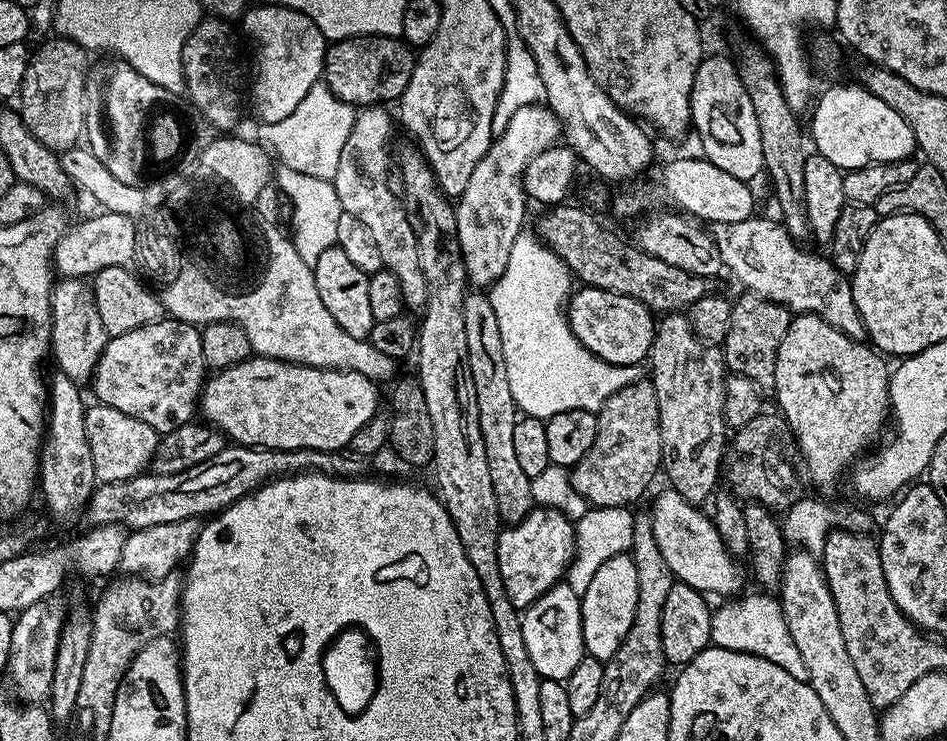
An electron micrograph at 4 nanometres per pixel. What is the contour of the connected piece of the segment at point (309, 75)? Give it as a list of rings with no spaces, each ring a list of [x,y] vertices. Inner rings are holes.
[[[275,2],[260,4],[257,8],[249,7],[243,13],[243,20],[245,30],[252,35],[252,40],[256,43],[256,77],[252,80],[252,108],[260,115],[260,124],[282,122],[282,118],[286,118],[286,114],[290,114],[294,106],[298,106],[298,102],[302,102],[302,98],[310,94],[312,87],[321,83],[324,75],[324,51],[328,49],[329,41],[324,39],[322,30],[318,30],[318,26],[314,26],[314,22],[306,18],[306,14],[293,8],[283,8]]]

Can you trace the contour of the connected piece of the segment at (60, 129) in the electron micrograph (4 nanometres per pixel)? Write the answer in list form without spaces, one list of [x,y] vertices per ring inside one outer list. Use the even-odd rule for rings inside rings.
[[[53,35],[28,58],[26,78],[22,78],[18,111],[26,130],[34,134],[42,146],[57,154],[77,147],[85,135],[85,124],[90,111],[84,105],[84,91],[88,88],[89,53],[76,41]]]

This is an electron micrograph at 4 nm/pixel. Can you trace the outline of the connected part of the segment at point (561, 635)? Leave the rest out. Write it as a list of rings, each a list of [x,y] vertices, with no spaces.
[[[561,582],[546,590],[542,598],[523,609],[520,621],[522,638],[526,642],[530,662],[534,662],[534,670],[538,670],[541,678],[546,680],[567,680],[574,666],[578,666],[578,662],[586,655],[583,644],[581,597],[574,594],[574,590],[570,590],[568,583]]]

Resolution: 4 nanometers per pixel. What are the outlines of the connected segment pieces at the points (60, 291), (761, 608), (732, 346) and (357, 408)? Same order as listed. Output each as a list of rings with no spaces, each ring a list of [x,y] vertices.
[[[60,278],[52,285],[50,298],[52,311],[52,347],[51,359],[56,359],[55,367],[66,378],[76,385],[84,386],[92,379],[96,364],[100,360],[102,350],[109,342],[106,326],[102,326],[102,317],[98,314],[98,306],[94,302],[94,290],[87,279],[69,280]]]
[[[757,592],[746,597],[742,602],[738,598],[725,601],[713,611],[711,618],[711,640],[715,647],[738,650],[740,653],[754,654],[766,658],[775,665],[782,666],[788,674],[799,680],[807,680],[806,666],[794,640],[790,637],[785,616],[779,599],[768,592]]]
[[[740,294],[732,300],[730,330],[722,345],[725,369],[733,376],[745,376],[756,383],[761,393],[768,394],[776,386],[776,367],[778,366],[778,346],[790,330],[793,313],[788,309],[767,300],[765,296]]]
[[[253,354],[248,359],[238,362],[234,366],[221,368],[215,374],[209,375],[204,386],[204,391],[200,394],[198,408],[202,416],[204,412],[203,419],[211,424],[213,428],[219,430],[219,432],[223,432],[225,437],[236,446],[273,448],[274,450],[302,450],[303,448],[309,448],[310,450],[338,452],[347,449],[351,445],[354,434],[358,434],[358,430],[362,430],[362,426],[366,426],[366,422],[370,422],[370,418],[377,415],[379,408],[376,407],[380,404],[380,396],[376,393],[376,388],[377,385],[373,380],[357,372],[339,372],[338,370],[330,370],[329,368],[311,368],[305,364],[285,364],[282,360]]]

